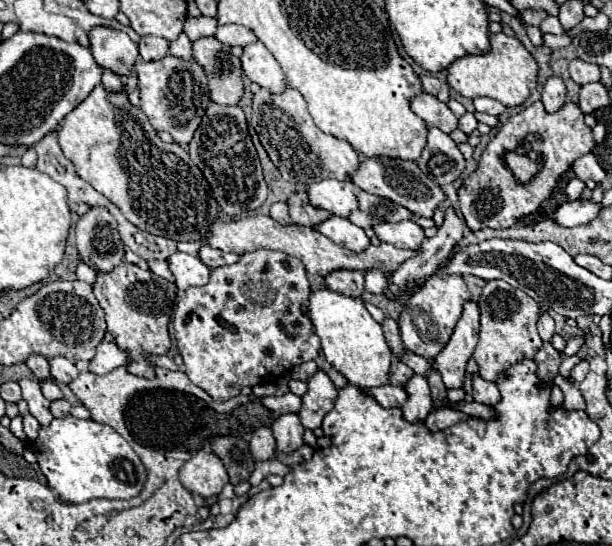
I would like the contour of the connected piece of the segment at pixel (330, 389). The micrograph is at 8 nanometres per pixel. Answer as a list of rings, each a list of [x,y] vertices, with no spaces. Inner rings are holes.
[[[318,371],[310,381],[308,381],[308,393],[302,397],[302,409],[298,413],[304,429],[318,429],[322,427],[324,417],[332,411],[334,401],[336,401],[336,387],[328,379],[324,371]]]

